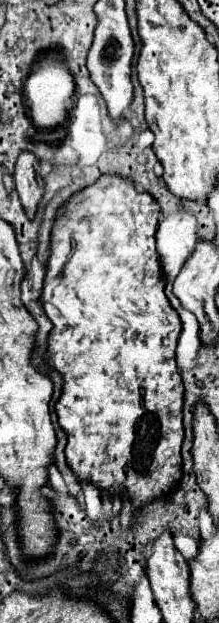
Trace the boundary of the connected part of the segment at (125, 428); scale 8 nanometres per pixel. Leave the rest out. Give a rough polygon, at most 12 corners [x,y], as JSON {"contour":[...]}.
{"contour":[[157,199],[59,207],[41,307],[67,463],[135,511],[181,477]]}

